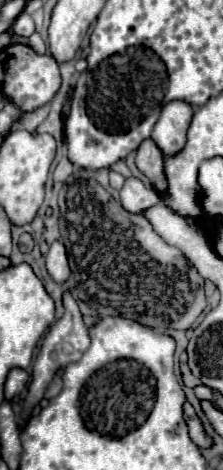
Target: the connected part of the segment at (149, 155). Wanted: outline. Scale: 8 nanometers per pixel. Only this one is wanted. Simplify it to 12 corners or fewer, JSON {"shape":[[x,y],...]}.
{"shape":[[152,139],[138,147],[136,165],[162,191],[164,155]]}

